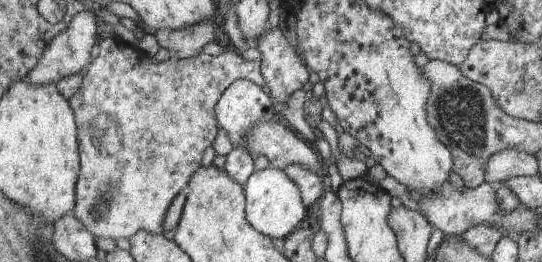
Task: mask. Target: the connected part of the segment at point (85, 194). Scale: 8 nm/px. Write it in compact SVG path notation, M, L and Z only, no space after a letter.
M117 36L107 37L99 42L99 53L90 64L81 90L71 99L71 106L76 114L78 131L80 132L80 145L82 156L81 176L76 186L76 208L73 212L76 217L85 223L85 226L94 234L101 237L109 237L109 240L125 240L130 238L141 229L152 233L161 233L164 230L164 218L168 214L172 200L188 186L193 173L201 167L203 152L213 146L217 138L218 116L216 106L224 95L225 90L237 79L249 79L255 84L261 85L269 94L270 88L262 73L262 59L246 60L242 55L233 50L223 51L218 55L201 52L188 59L169 58L160 62L155 55L149 55L137 48L137 46L125 43Z

